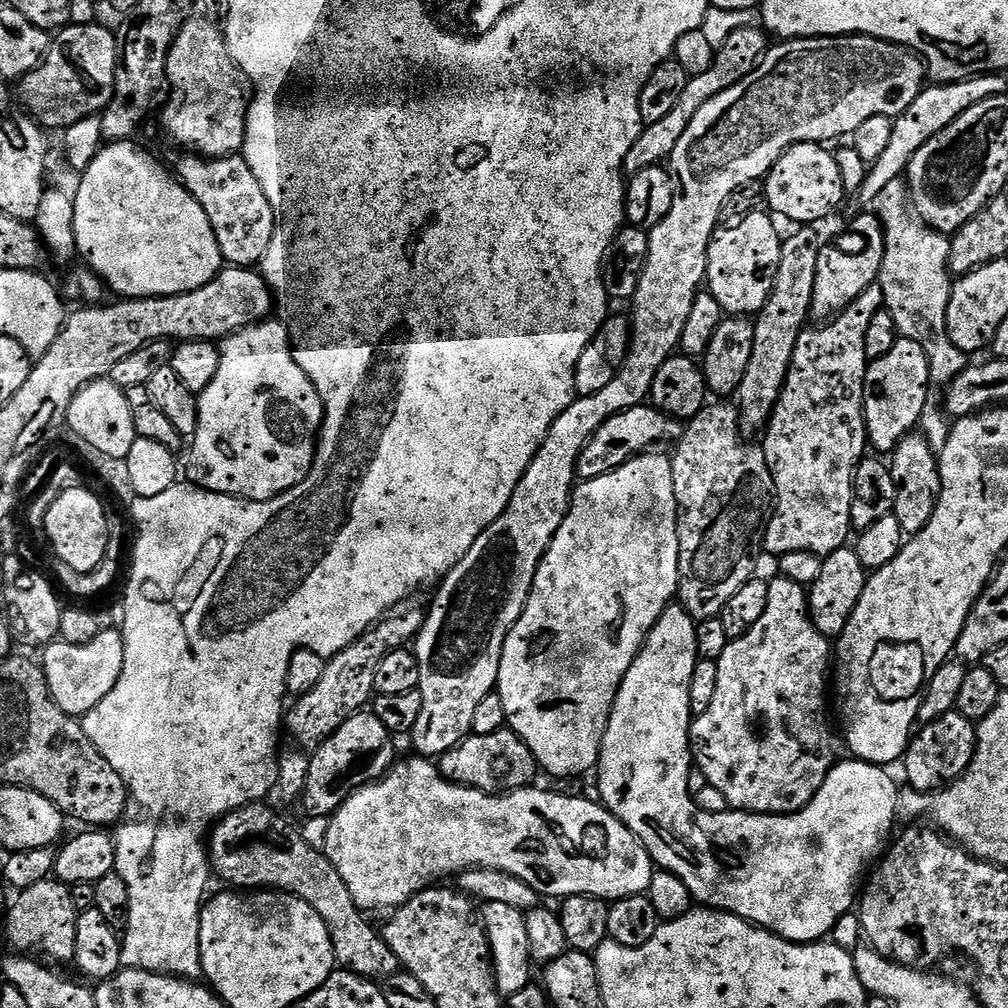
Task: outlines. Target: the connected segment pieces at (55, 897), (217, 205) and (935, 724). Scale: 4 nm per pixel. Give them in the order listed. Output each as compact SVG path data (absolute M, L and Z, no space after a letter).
M49 878L23 889L8 912L8 940L20 954L39 954L52 960L74 961L74 937L78 931L74 898L69 885Z
M184 154L180 160L178 179L206 210L210 226L218 238L218 250L224 264L234 268L256 268L270 250L276 229L276 215L243 155L205 158L199 154Z
M953 710L942 714L937 720L927 721L923 727L909 740L902 767L904 776L908 779L907 787L911 791L933 793L947 788L970 766L976 753L977 725L962 713Z

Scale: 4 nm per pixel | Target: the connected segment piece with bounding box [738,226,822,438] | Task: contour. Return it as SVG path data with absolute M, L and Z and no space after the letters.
M800 226L792 231L796 232L789 236L787 233L780 245L780 265L774 290L766 306L762 306L762 310L754 317L754 351L750 354L750 366L746 366L746 378L742 378L738 393L740 431L748 438L755 437L752 436L755 432L760 434L767 429L788 377L790 362L794 358L794 346L798 346L798 338L806 331L810 320L814 273L818 271L822 239L812 226Z

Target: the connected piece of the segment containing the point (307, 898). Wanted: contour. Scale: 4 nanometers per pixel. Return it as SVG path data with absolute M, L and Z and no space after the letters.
M264 802L248 804L244 808L234 810L229 816L223 816L211 829L206 840L210 857L210 868L225 880L225 885L236 890L275 890L287 892L306 902L326 922L326 930L330 934L332 952L336 955L336 964L341 969L366 977L373 982L383 981L386 976L393 976L401 967L400 959L386 946L383 935L368 925L368 920L362 909L356 905L346 882L342 882L342 874L334 870L334 866L319 847L307 844L282 817Z

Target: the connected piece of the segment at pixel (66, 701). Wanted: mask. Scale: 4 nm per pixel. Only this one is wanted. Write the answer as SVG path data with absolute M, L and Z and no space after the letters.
M106 630L94 638L86 646L74 646L63 642L53 642L43 649L44 660L42 667L44 677L48 680L48 689L54 698L54 702L68 716L82 718L118 682L122 674L122 662L124 661L124 638L119 631Z

